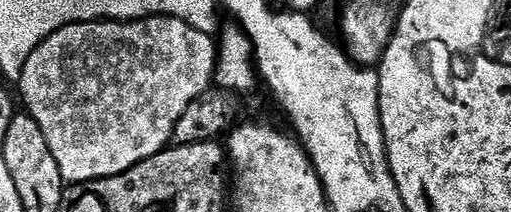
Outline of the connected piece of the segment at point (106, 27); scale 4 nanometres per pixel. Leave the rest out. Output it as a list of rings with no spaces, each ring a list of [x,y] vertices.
[[[144,17],[142,21],[78,21],[61,27],[61,31],[53,31],[53,35],[49,35],[49,39],[39,44],[33,55],[29,55],[17,82],[17,93],[22,104],[23,101],[27,104],[24,105],[26,112],[30,113],[33,119],[37,119],[37,125],[45,135],[45,143],[49,143],[49,151],[53,151],[53,159],[57,159],[57,167],[64,182],[99,181],[103,177],[129,171],[137,163],[157,155],[172,144],[171,136],[177,127],[177,121],[181,119],[181,115],[185,115],[189,103],[193,103],[193,99],[197,99],[206,89],[212,88],[216,60],[216,38],[210,33],[202,33],[189,27],[189,23],[176,17]]]

